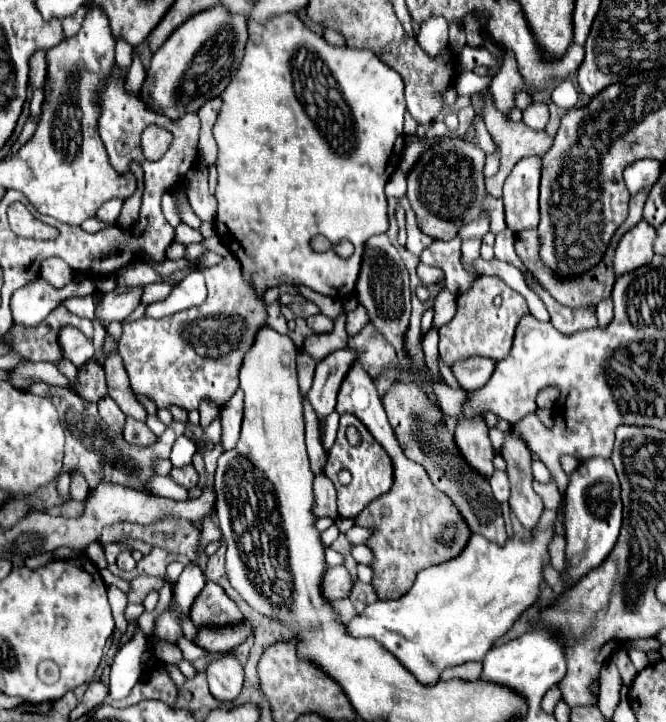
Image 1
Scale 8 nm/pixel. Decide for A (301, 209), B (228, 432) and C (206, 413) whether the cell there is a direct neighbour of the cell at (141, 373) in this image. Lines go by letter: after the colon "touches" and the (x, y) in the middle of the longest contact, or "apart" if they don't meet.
A: touches (245, 279)
B: touches (230, 398)
C: touches (209, 402)

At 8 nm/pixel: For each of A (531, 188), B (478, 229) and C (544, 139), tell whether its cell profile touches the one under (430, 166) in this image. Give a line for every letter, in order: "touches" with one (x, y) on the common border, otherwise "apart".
A: touches (504, 215)
B: touches (474, 220)
C: touches (488, 192)

